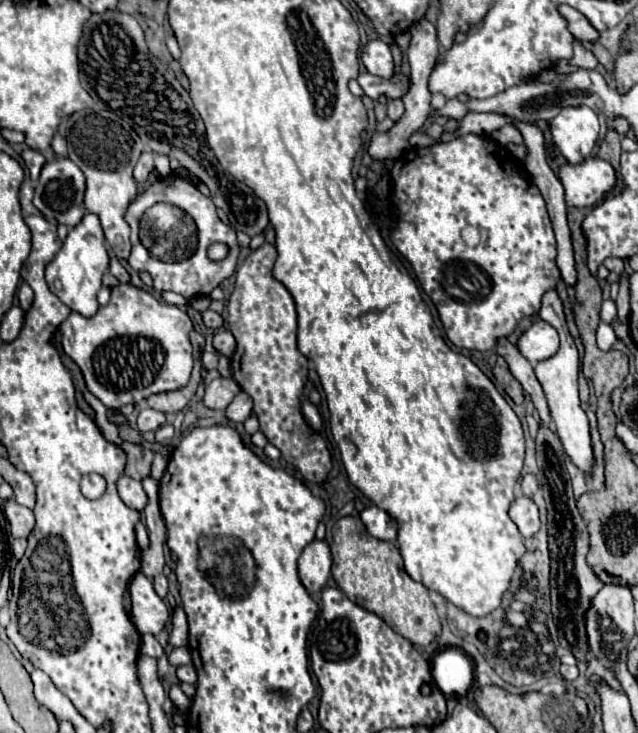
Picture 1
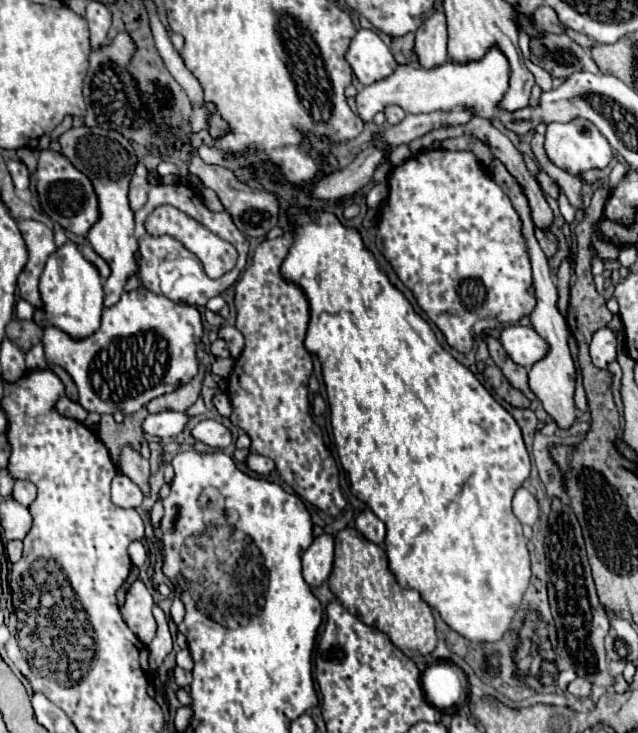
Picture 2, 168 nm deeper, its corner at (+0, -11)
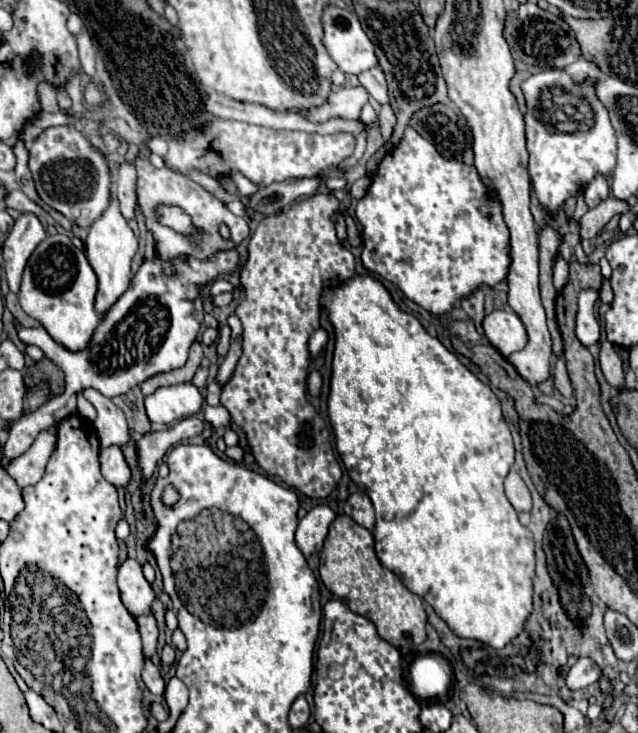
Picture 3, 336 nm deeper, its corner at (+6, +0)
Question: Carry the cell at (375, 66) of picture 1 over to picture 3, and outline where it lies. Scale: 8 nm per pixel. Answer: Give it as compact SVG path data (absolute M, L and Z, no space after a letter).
M329 6L323 12L323 44L345 74L361 74L379 66L375 46L361 28L355 12Z

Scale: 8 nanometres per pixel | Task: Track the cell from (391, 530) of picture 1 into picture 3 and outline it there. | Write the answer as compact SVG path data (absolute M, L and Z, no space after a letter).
M357 492L357 494L351 494L345 502L345 514L351 516L357 524L361 524L363 528L367 528L369 532L373 530L375 526L375 512L373 512L373 504L369 500L369 496Z

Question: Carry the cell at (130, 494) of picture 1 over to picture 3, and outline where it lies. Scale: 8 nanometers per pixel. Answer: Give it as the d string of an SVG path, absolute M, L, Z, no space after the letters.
M101 448L99 454L101 460L101 474L103 478L117 486L117 488L127 488L131 482L131 468L127 466L121 448Z

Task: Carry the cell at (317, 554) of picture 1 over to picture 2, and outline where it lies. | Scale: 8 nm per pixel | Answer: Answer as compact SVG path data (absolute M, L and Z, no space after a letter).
M323 533L315 537L311 547L303 553L303 577L311 587L327 581L333 567L333 535Z

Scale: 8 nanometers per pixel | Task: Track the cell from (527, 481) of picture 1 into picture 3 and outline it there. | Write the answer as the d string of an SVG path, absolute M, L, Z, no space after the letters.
M509 472L507 480L505 480L505 494L507 494L511 506L517 512L529 512L531 510L531 494L529 494L529 488L525 486L523 478L517 472Z

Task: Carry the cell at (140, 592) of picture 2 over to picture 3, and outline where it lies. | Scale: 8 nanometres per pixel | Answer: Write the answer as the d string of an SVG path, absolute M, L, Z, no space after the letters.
M128 558L121 564L117 574L117 584L121 600L133 618L139 618L149 612L155 600L155 592L151 584L145 580L141 564L137 560Z

